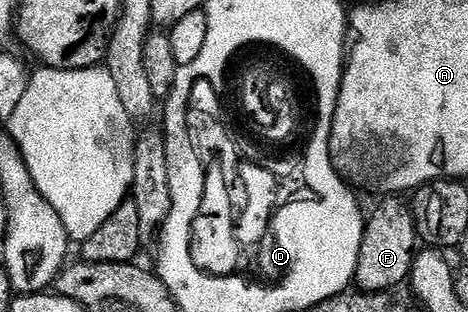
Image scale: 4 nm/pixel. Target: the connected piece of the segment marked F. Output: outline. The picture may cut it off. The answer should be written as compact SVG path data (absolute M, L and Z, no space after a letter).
M390 196L385 199L386 203L383 204L382 207L379 208L378 211L375 212L374 215L369 215L368 221L366 223L366 232L362 237L362 247L360 248L360 256L358 257L358 272L356 275L356 286L359 291L365 292L367 294L381 294L383 292L390 292L393 291L393 286L398 286L401 284L402 281L404 283L411 277L413 272L414 266L414 259L416 255L416 251L419 249L420 244L418 244L418 230L420 234L420 226L414 223L414 214L410 211L410 206L403 200L401 197L398 196Z

